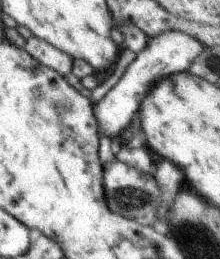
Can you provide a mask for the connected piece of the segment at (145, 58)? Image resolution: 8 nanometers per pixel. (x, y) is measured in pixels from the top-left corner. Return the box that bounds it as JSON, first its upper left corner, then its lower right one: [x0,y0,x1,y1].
[93,31,204,139]

